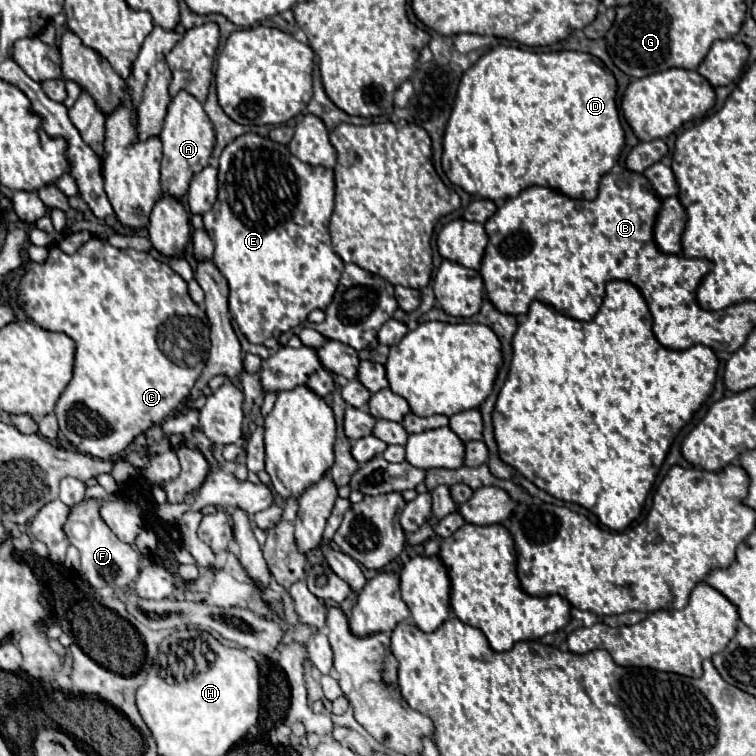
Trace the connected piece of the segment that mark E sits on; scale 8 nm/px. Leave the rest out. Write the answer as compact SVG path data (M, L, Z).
M240 136L224 148L218 170L218 200L202 216L204 230L214 240L214 264L230 286L230 312L240 332L252 344L264 344L268 338L292 330L306 316L332 302L344 262L332 252L328 222L334 208L334 178L328 168L312 168L288 152L284 144L276 144L264 136Z

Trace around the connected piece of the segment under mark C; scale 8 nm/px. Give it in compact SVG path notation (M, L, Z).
M96 236L74 254L50 246L46 262L24 262L24 274L16 292L16 302L28 320L48 332L62 332L76 344L74 376L58 398L54 414L60 432L82 454L100 460L120 456L138 434L144 434L176 412L178 404L188 398L206 364L210 330L204 308L190 300L182 276L148 252L114 248Z

